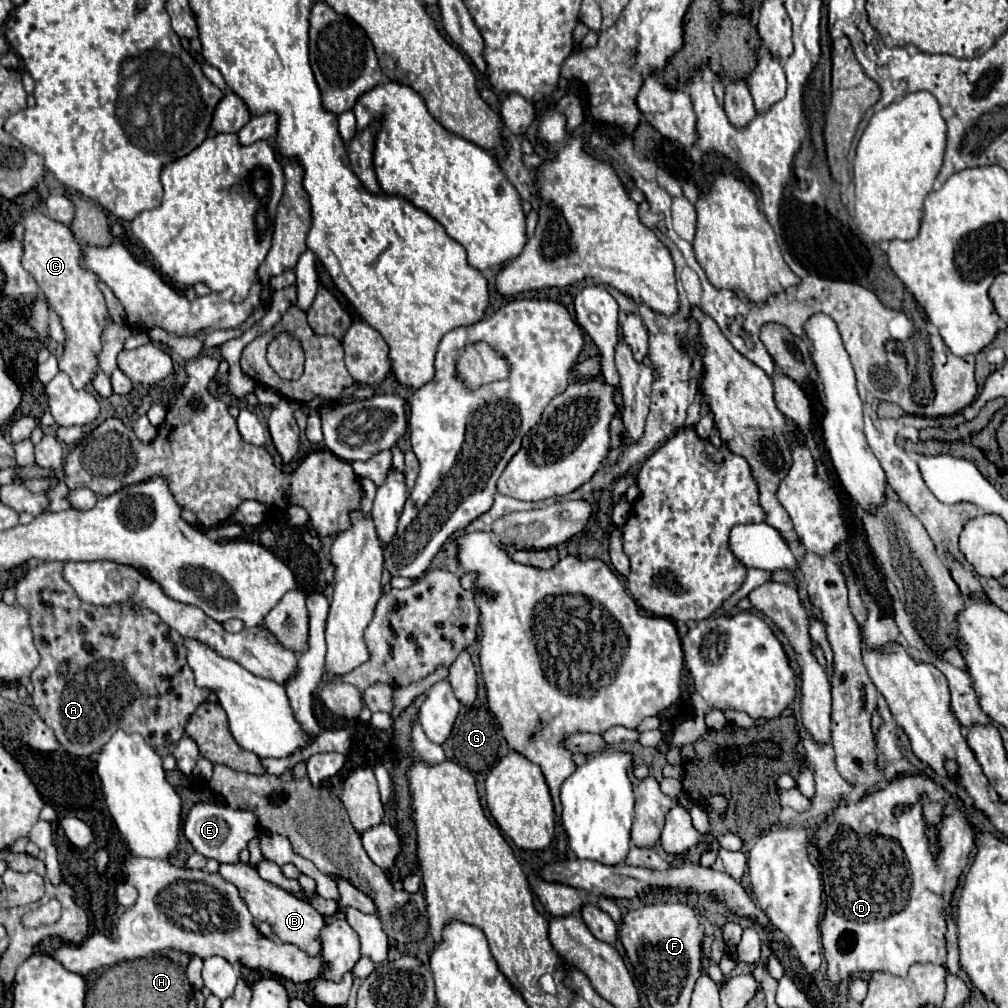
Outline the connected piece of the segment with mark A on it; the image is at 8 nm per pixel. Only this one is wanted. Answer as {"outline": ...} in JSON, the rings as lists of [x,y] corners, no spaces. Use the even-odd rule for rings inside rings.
{"outline":[[[43,562],[15,584],[17,604],[29,612],[29,628],[41,656],[39,666],[31,674],[31,684],[35,686],[31,698],[39,718],[55,732],[59,746],[73,756],[99,752],[99,744],[105,744],[115,728],[139,732],[153,748],[175,746],[185,734],[189,716],[211,694],[209,688],[199,688],[195,684],[193,670],[187,664],[183,636],[171,630],[153,610],[131,604],[93,606],[79,600],[75,590],[63,580],[59,568],[63,568],[61,562]]]}

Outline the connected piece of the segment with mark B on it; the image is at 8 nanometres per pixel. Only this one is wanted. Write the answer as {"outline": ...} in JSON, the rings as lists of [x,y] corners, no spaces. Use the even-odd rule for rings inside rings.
{"outline":[[[235,862],[235,864],[221,864],[219,866],[219,874],[223,876],[223,880],[231,882],[237,886],[239,890],[239,896],[243,898],[243,902],[247,904],[251,916],[259,922],[267,922],[271,924],[271,930],[273,934],[281,940],[281,942],[289,942],[289,944],[295,944],[307,952],[311,952],[311,956],[319,954],[319,932],[325,924],[325,918],[305,900],[299,900],[295,898],[293,894],[265,882],[255,868],[251,868],[249,864],[243,864],[243,862]]]}

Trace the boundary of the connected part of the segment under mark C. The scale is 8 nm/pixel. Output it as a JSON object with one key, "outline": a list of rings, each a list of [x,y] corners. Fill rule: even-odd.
{"outline":[[[33,212],[25,218],[23,224],[23,268],[35,278],[37,286],[43,290],[47,302],[57,312],[65,332],[65,342],[59,356],[59,370],[69,374],[75,390],[83,390],[99,370],[101,334],[109,324],[105,298],[97,288],[97,276],[79,266],[81,248],[67,226],[51,220],[43,212]]]}

